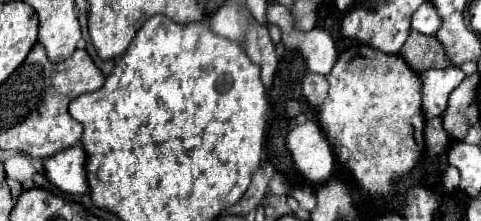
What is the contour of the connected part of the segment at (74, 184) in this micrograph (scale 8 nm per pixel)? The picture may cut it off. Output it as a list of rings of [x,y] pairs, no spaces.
[[[75,144],[51,158],[43,160],[47,180],[65,194],[87,194],[87,170],[85,152],[81,144]]]

